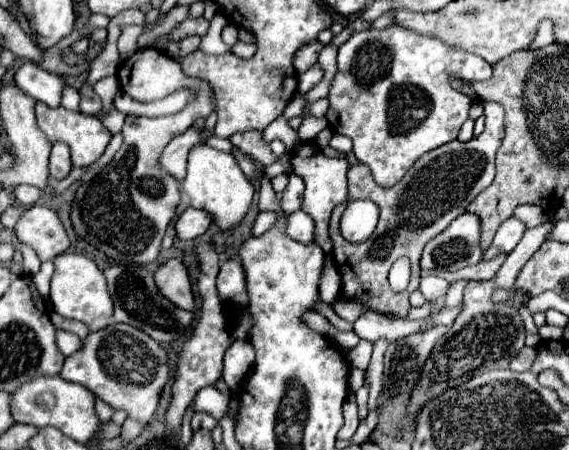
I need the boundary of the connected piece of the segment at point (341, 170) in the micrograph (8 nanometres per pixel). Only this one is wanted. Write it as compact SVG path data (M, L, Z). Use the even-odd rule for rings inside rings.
M306 141L306 143L298 143L292 153L290 153L290 165L292 171L296 175L300 175L306 183L304 189L304 197L302 197L302 211L308 213L314 219L314 241L322 247L322 251L328 255L332 253L332 243L328 239L328 221L330 221L330 213L332 209L346 201L346 171L348 171L348 161L342 159L334 159L334 157L326 157L320 147L314 141Z

